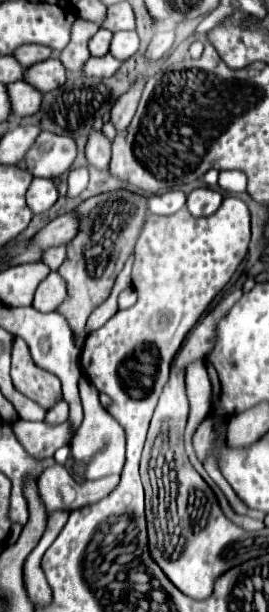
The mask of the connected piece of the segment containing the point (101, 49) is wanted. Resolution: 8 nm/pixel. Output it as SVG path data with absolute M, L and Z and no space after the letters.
M99 29L99 31L89 39L89 53L91 53L91 57L103 57L103 55L107 55L111 37L113 37L111 31Z

